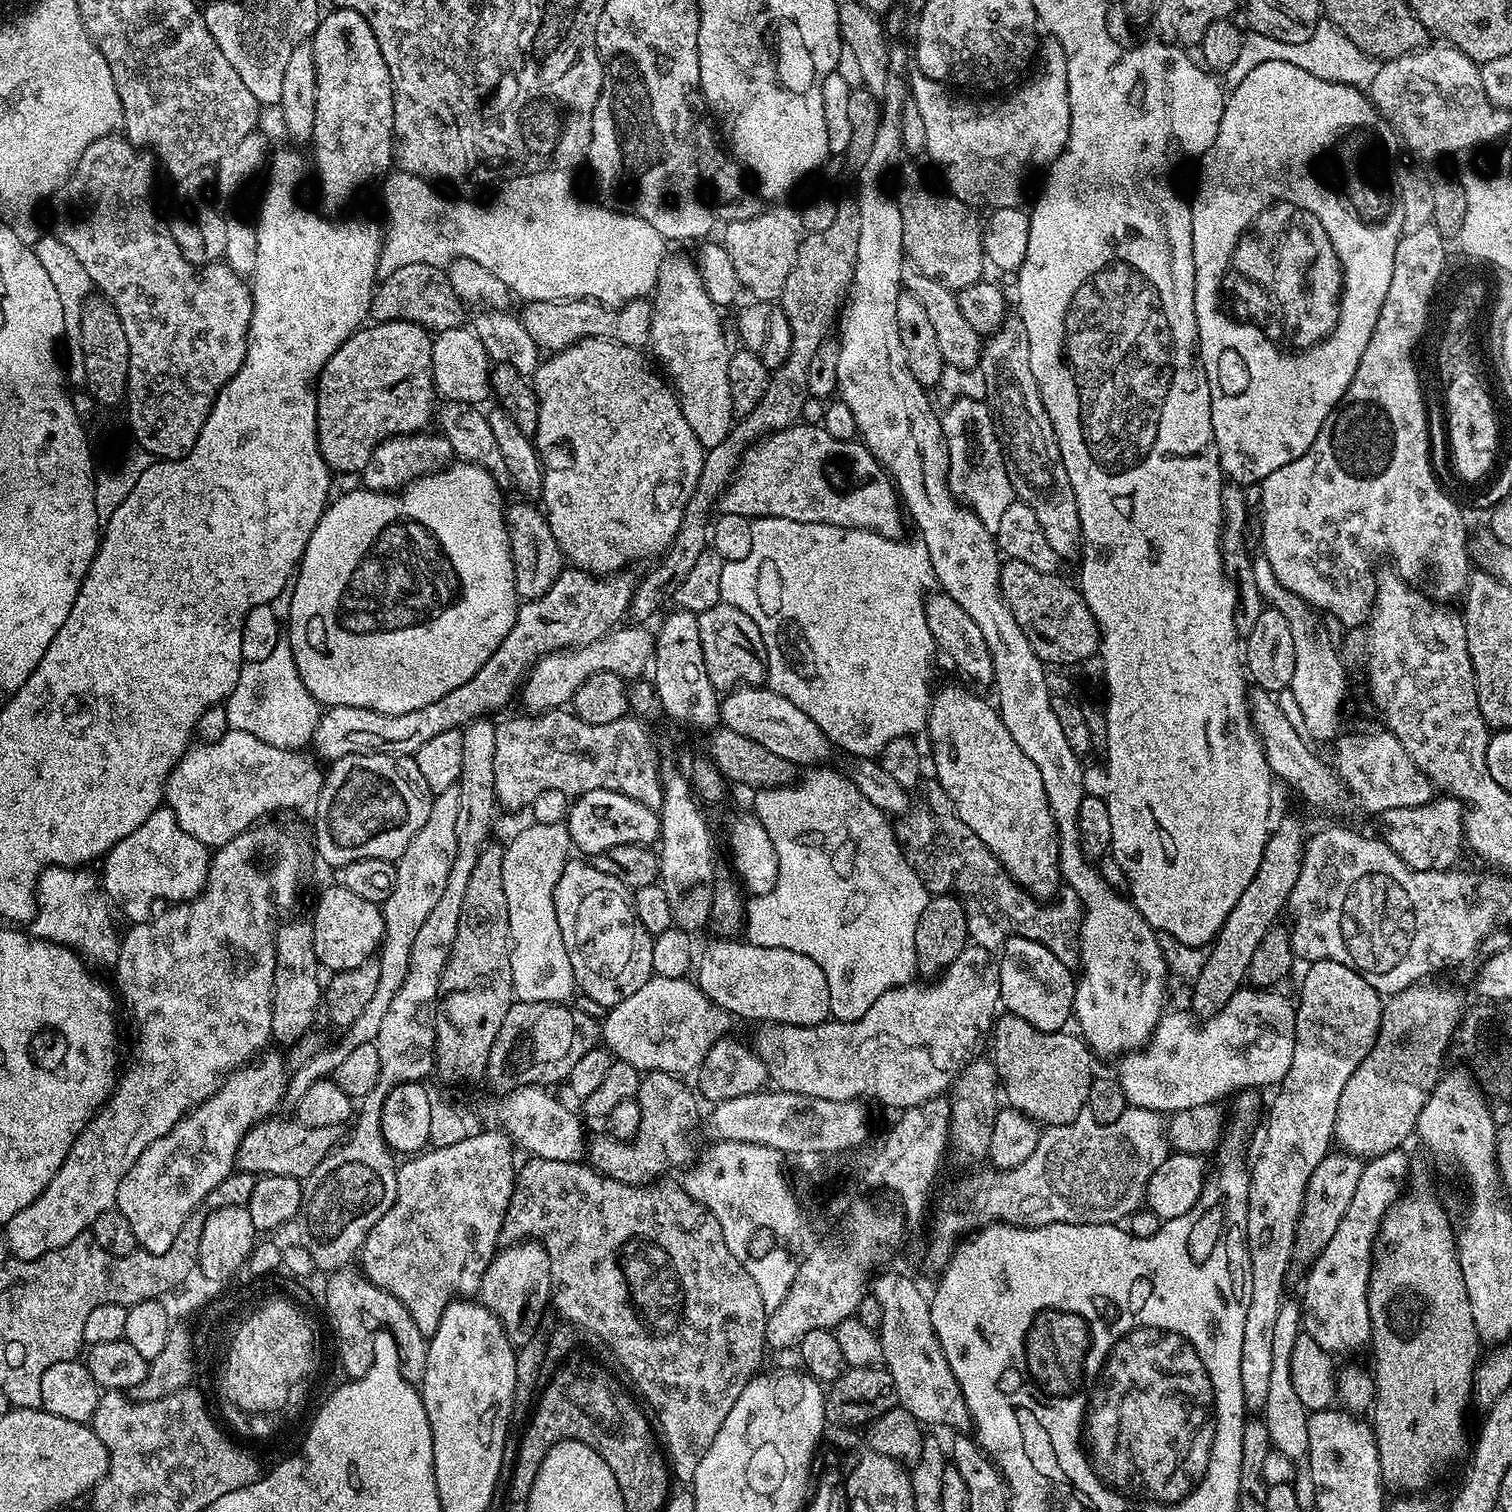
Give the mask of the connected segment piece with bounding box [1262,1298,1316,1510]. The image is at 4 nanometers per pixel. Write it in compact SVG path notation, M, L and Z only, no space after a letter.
M1285 1299L1278 1310L1278 1319L1274 1325L1274 1370L1270 1370L1270 1387L1266 1390L1266 1402L1262 1409L1262 1419L1266 1430L1272 1439L1272 1447L1286 1456L1295 1468L1295 1475L1290 1483L1294 1490L1294 1498L1298 1500L1298 1506L1301 1510L1308 1510L1315 1505L1316 1487L1314 1478L1310 1474L1308 1465L1308 1418L1310 1412L1304 1408L1301 1399L1294 1391L1294 1383L1291 1381L1291 1354L1294 1350L1294 1342L1302 1333L1302 1308L1299 1303Z

